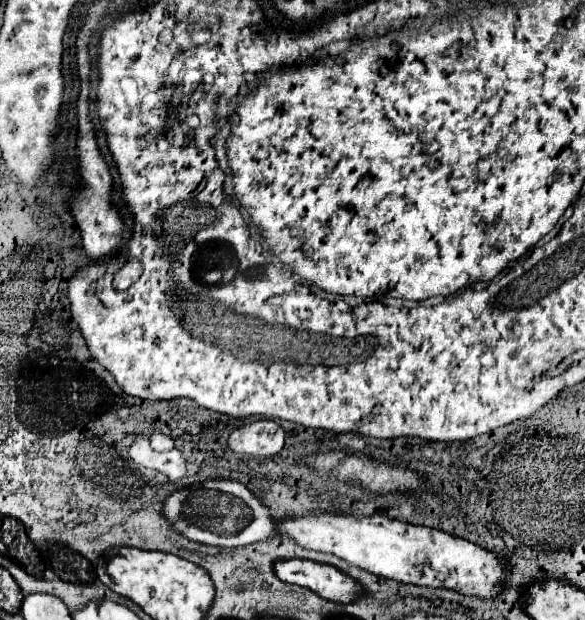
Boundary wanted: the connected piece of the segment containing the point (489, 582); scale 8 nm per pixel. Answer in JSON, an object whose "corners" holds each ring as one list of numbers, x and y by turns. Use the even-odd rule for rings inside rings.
{"corners":[[209,479,203,483,203,487,217,487,217,491,221,493,233,493,235,497,239,497,243,503,251,507,253,521,247,527,243,527,237,535,215,535,215,533,203,531,187,521,179,521,179,491,175,491,163,501,161,515,177,533,185,535,189,541,195,541,201,545,213,545,213,547,245,547,251,543,279,537,279,539,289,539,295,545,309,549,309,551,335,555,347,561,349,565,361,567,385,579,417,583,417,585,427,585,427,587,457,589,473,597,493,597,503,587,503,569,507,561,501,561,497,555,481,549,479,545,473,545,471,541,453,537,439,529,403,523,387,515,355,517,349,513,337,515,333,511,313,511,305,517,273,519,271,509,247,485,239,481],[425,559,429,559,427,569,425,569]]}

